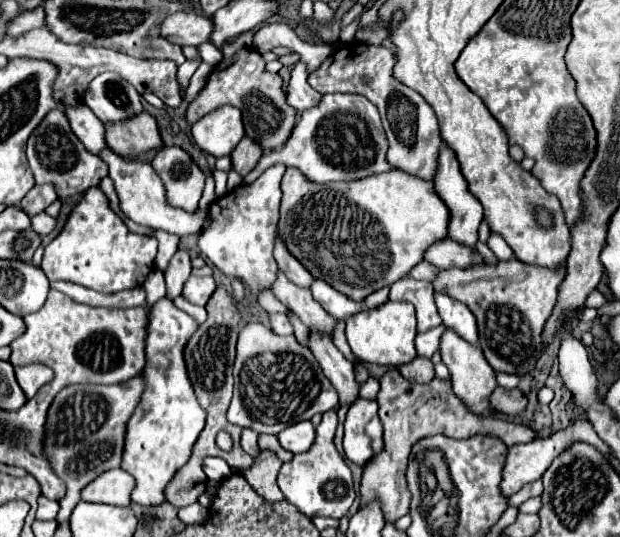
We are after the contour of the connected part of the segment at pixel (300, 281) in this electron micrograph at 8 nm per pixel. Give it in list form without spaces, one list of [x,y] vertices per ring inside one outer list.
[[[276,237],[276,247],[274,247],[274,259],[280,267],[280,271],[298,287],[304,287],[304,289],[310,289],[310,283],[314,281],[314,277],[286,251],[284,243]]]

